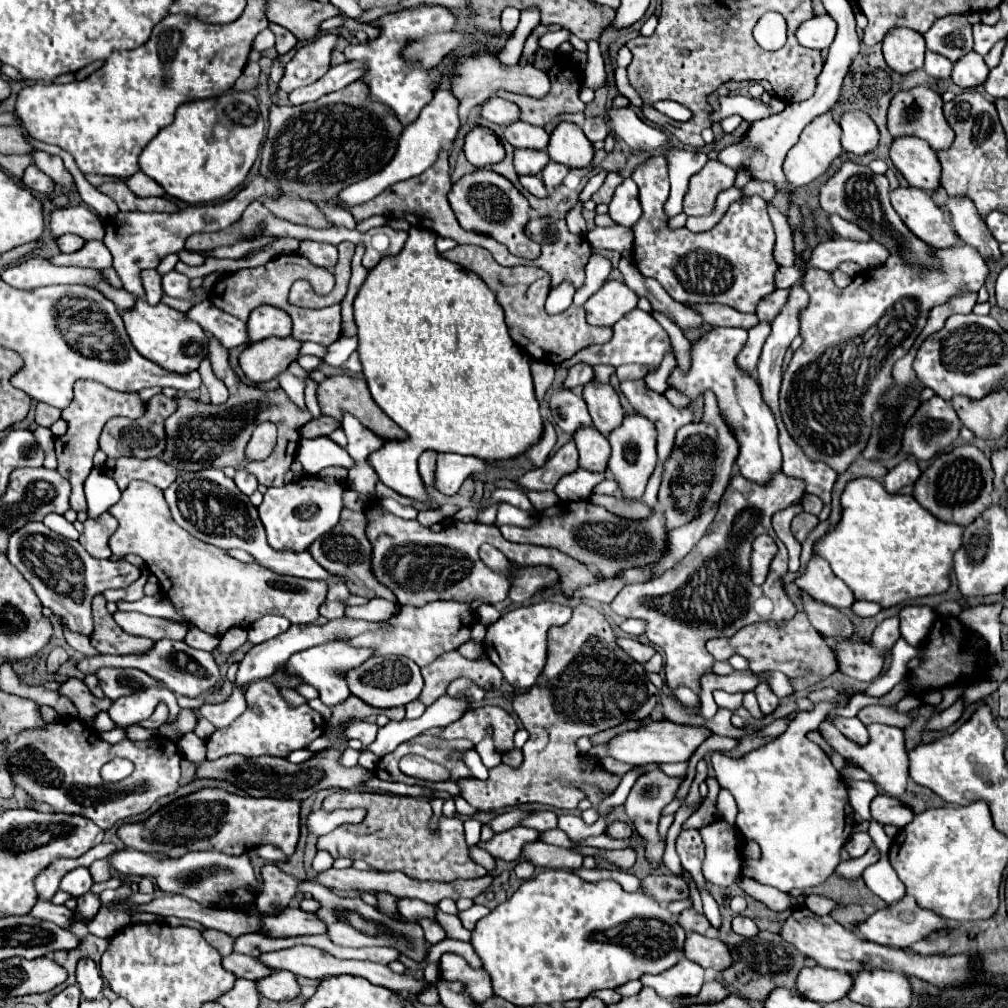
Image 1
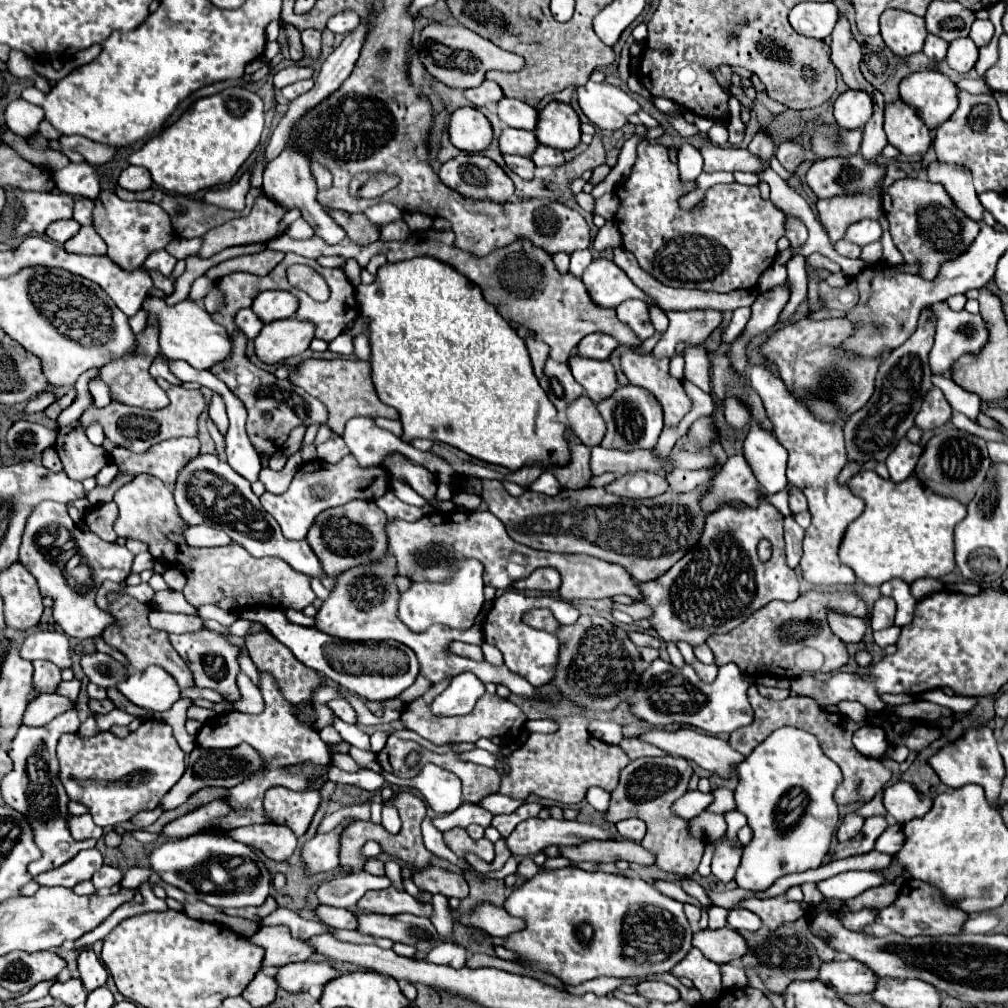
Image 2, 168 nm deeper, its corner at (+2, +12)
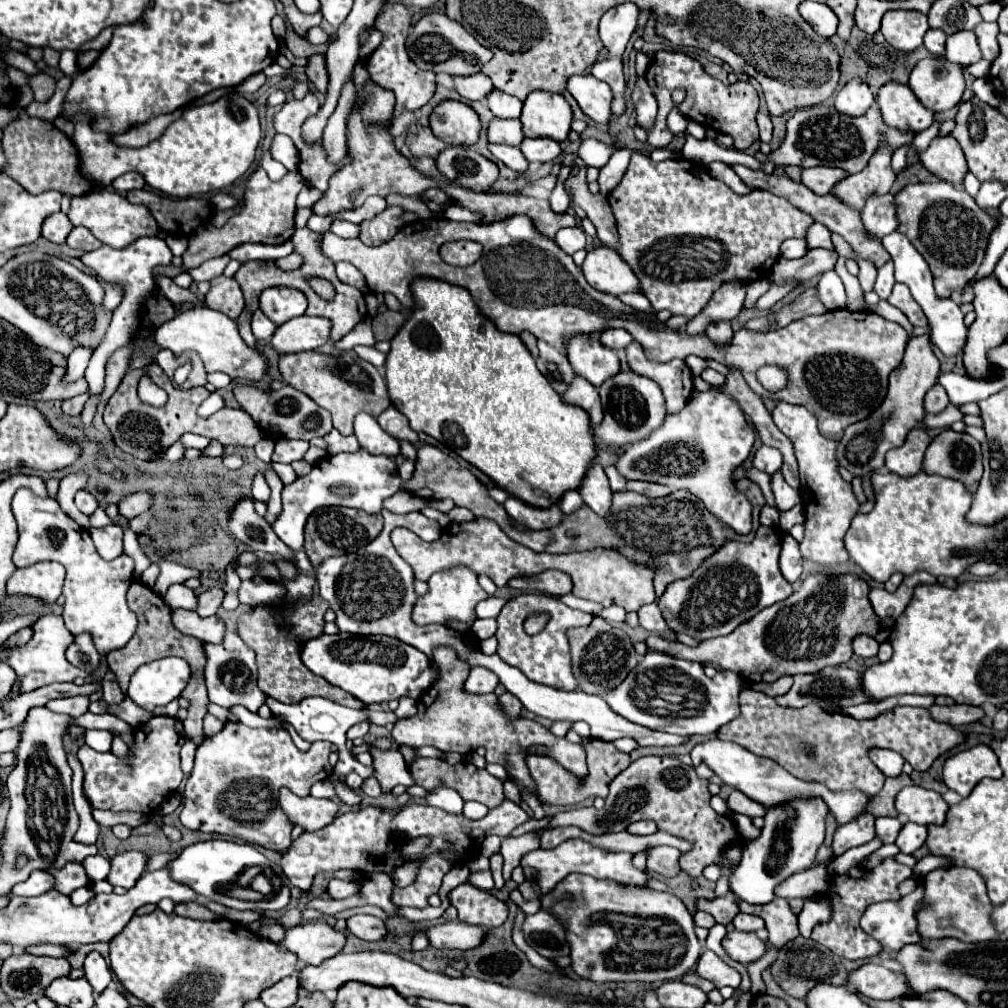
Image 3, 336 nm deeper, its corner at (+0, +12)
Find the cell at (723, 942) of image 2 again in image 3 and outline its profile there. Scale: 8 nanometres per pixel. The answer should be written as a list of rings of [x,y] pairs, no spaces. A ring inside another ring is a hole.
[[[733,930],[723,938],[721,946],[735,962],[743,962],[743,964],[755,962],[765,954],[765,944],[755,936],[755,932]]]

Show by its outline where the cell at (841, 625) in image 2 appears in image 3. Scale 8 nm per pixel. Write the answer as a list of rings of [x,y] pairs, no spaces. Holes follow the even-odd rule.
[[[863,634],[863,636],[855,636],[853,638],[853,652],[859,656],[875,656],[879,650],[879,642],[875,642],[875,638]]]

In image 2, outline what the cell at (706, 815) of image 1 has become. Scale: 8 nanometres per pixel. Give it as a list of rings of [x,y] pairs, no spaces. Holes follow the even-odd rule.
[[[717,788],[717,790],[713,790],[713,796],[715,796],[715,800],[713,800],[713,804],[707,808],[709,812],[725,814],[725,812],[731,812],[731,810],[737,808],[731,790],[727,790],[727,788]]]

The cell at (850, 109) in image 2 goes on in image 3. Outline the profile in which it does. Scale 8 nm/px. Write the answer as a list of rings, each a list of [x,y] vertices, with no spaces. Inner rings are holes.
[[[855,78],[841,88],[841,92],[835,98],[835,108],[847,116],[863,116],[873,102],[875,94],[869,90],[867,82]]]

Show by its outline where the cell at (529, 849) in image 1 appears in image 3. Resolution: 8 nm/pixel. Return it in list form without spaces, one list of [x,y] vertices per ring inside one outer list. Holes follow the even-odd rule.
[[[655,846],[647,850],[647,872],[655,876],[677,876],[679,874],[679,850],[669,846]]]

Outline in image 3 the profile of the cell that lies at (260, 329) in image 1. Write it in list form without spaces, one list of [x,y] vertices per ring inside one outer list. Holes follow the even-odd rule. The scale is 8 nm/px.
[[[267,288],[261,292],[261,310],[277,326],[295,316],[303,316],[305,308],[307,298],[295,288]]]

